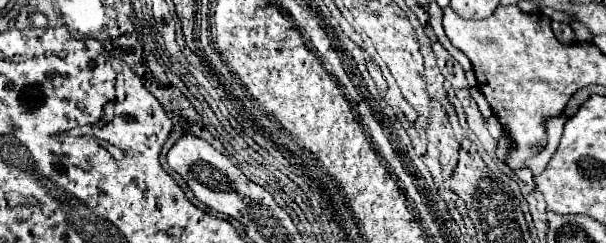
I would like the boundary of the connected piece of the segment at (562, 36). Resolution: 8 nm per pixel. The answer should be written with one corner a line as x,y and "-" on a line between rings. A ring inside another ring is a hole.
553,22
553,32
555,32
557,40
563,42
563,44
573,44
573,42
575,42
575,36
573,36
573,30
571,30
569,24

